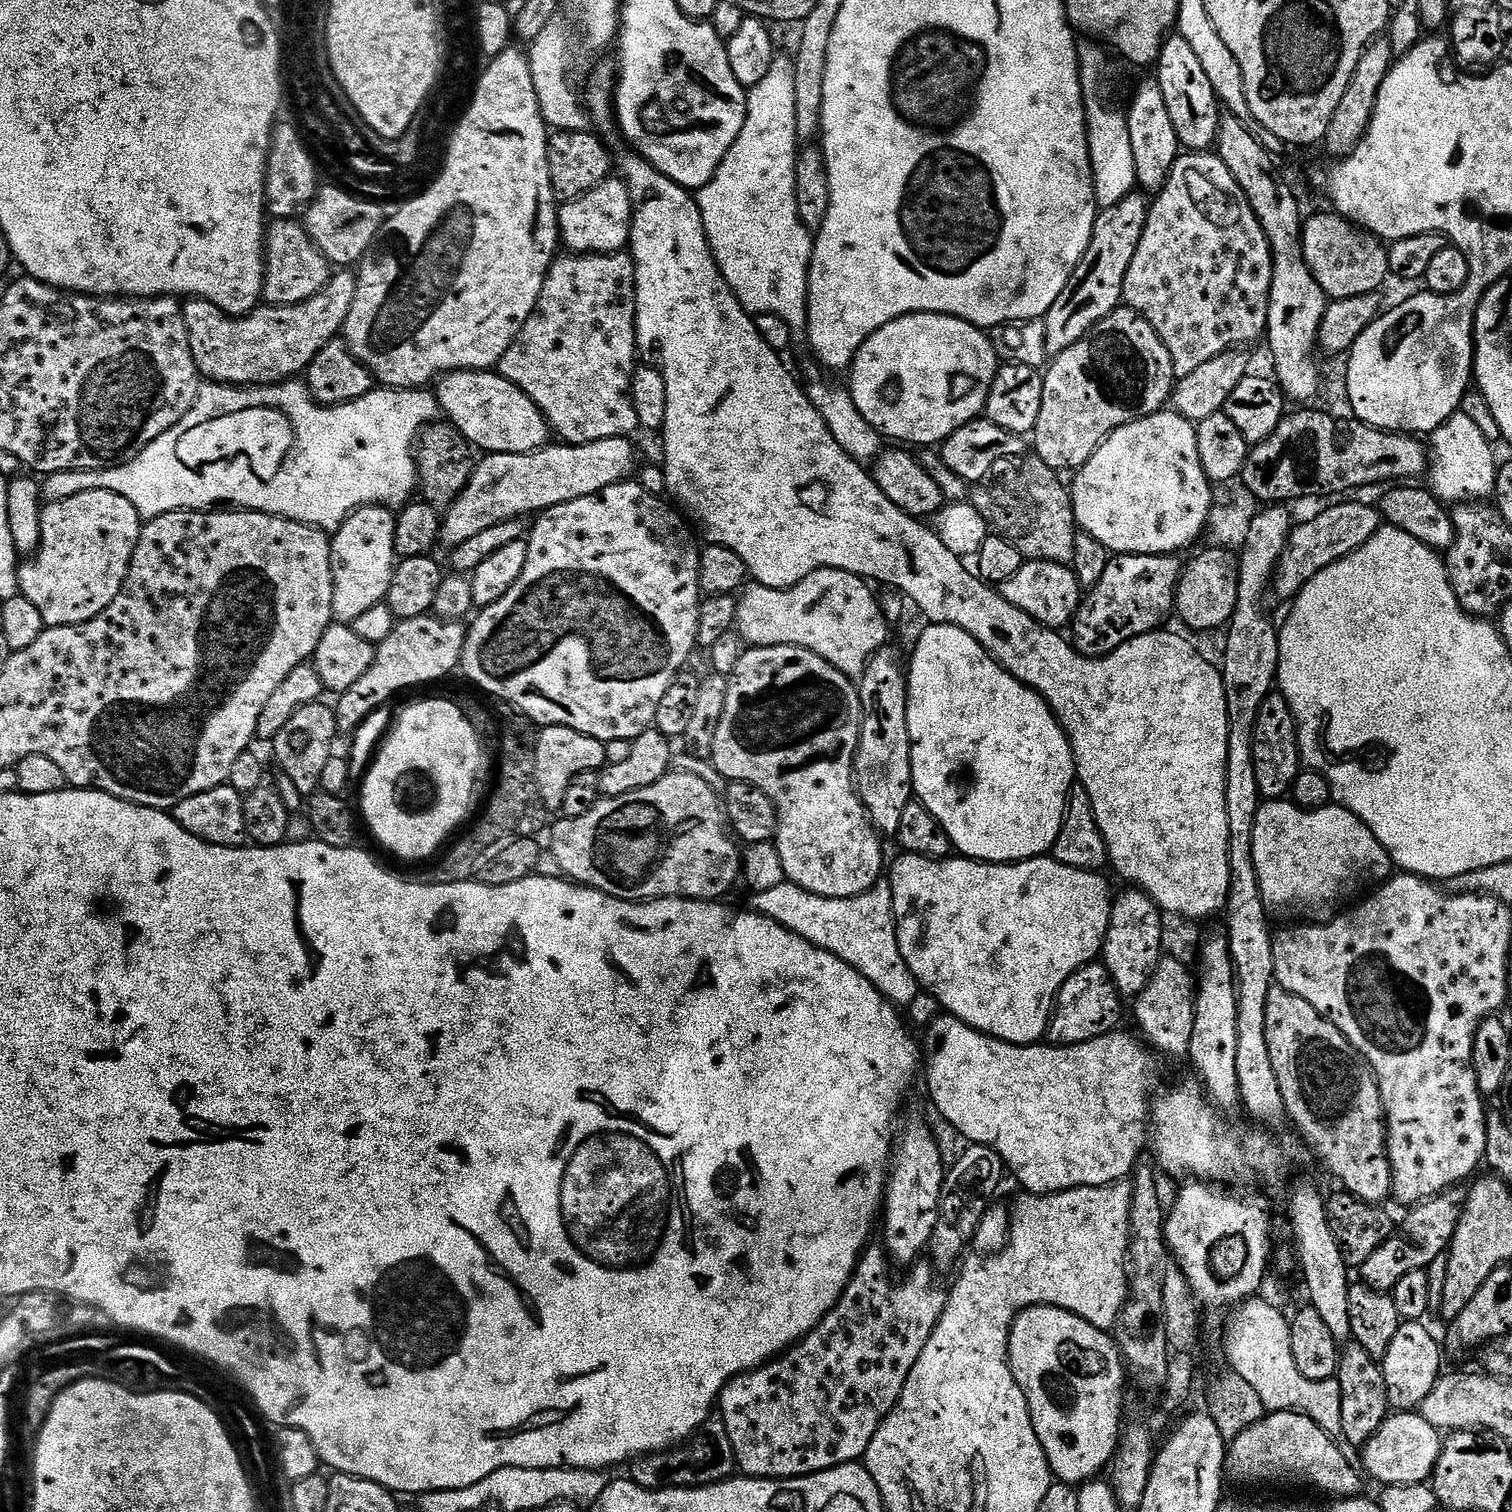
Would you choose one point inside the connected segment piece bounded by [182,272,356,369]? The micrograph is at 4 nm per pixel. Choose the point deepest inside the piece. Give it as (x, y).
(289, 333)

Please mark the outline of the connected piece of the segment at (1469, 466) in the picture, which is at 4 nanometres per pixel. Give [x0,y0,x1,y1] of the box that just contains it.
[1426,414,1498,506]

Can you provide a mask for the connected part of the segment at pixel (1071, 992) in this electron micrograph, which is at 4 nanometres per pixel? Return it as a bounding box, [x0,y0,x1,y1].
[1046,966,1121,1045]

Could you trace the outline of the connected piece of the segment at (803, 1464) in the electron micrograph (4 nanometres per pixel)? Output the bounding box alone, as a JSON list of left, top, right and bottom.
[718,1246,945,1478]

